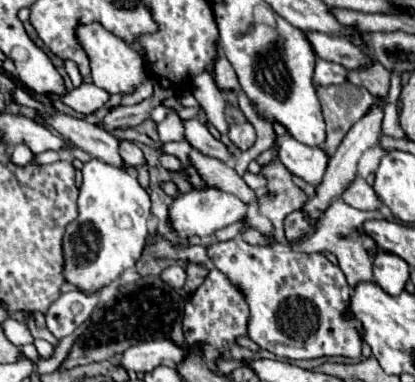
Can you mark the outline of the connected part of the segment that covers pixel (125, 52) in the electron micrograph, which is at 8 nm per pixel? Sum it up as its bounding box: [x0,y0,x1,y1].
[77,24,145,94]

